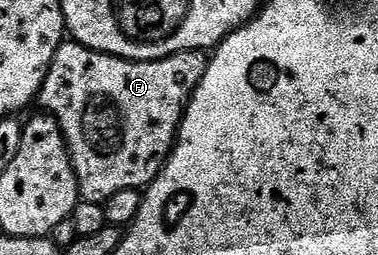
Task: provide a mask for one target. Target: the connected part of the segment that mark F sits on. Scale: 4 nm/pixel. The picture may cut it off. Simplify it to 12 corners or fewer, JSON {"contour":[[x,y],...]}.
{"contour":[[64,41],[37,106],[85,202],[162,172],[206,51]]}

